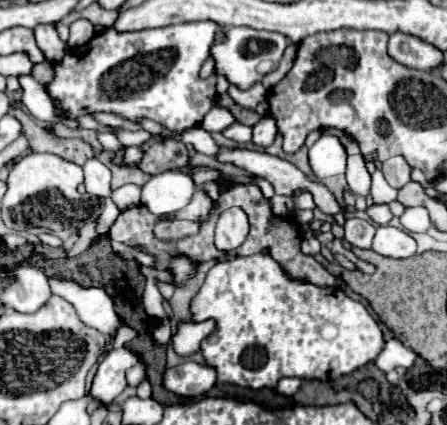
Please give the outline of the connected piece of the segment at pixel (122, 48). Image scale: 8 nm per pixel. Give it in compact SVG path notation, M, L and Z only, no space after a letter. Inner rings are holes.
M212 20L142 32L114 32L114 28L108 28L88 44L72 48L54 64L54 80L48 86L48 94L58 98L70 116L114 112L132 122L150 118L180 134L198 126L216 104L216 82L202 80L198 72L210 58L210 46L220 32L224 32L224 26Z

